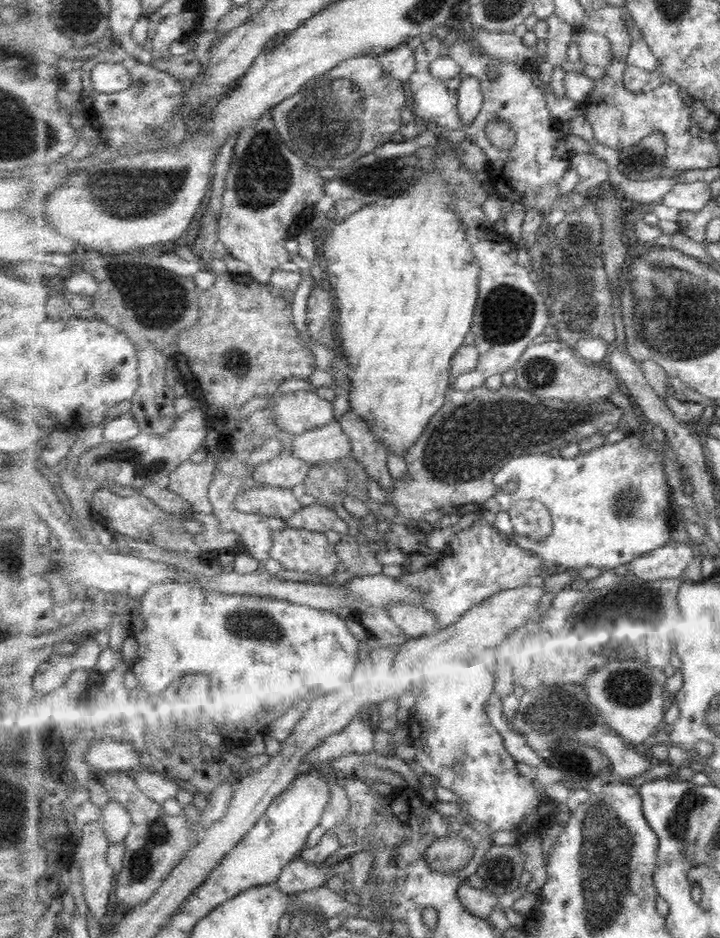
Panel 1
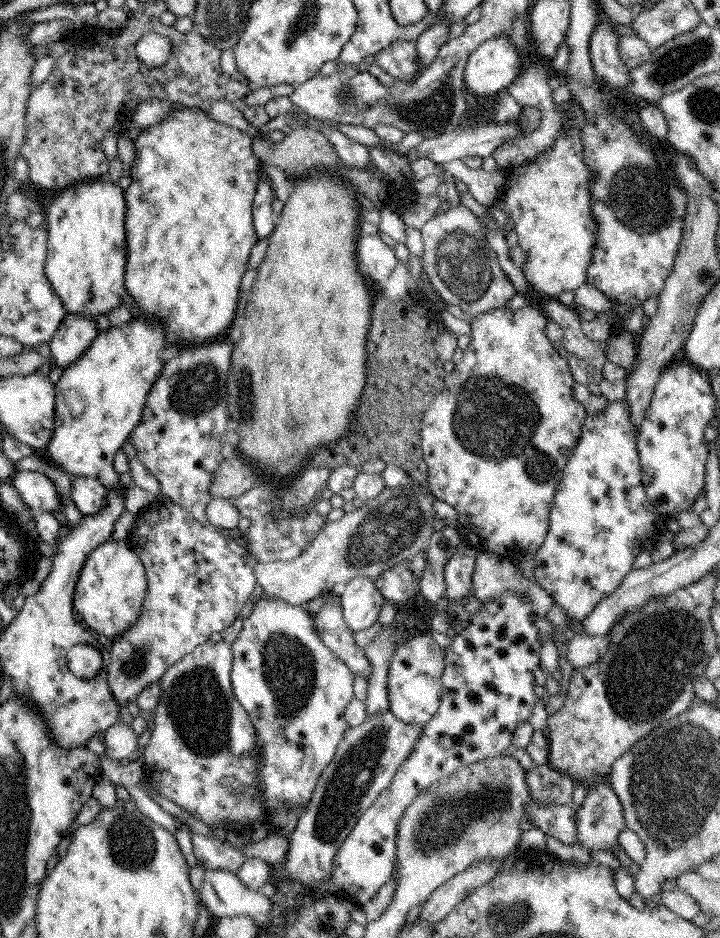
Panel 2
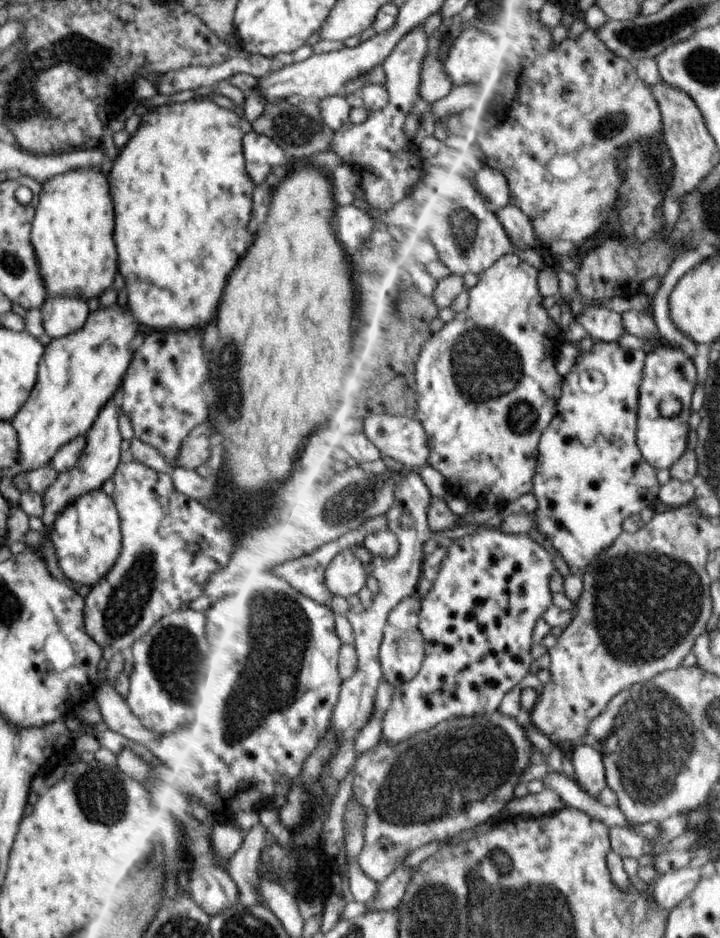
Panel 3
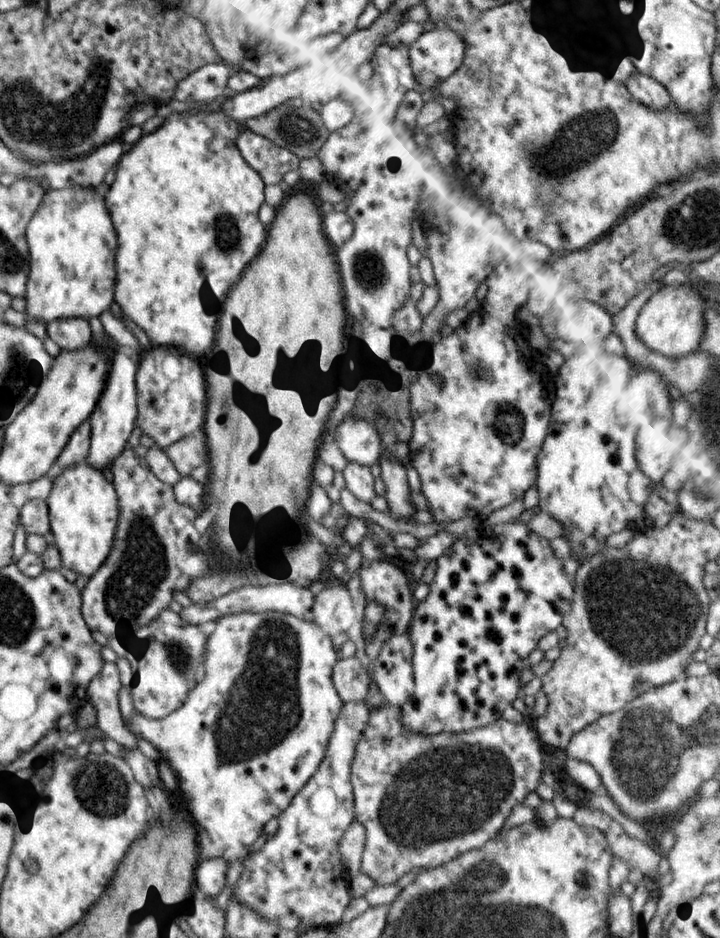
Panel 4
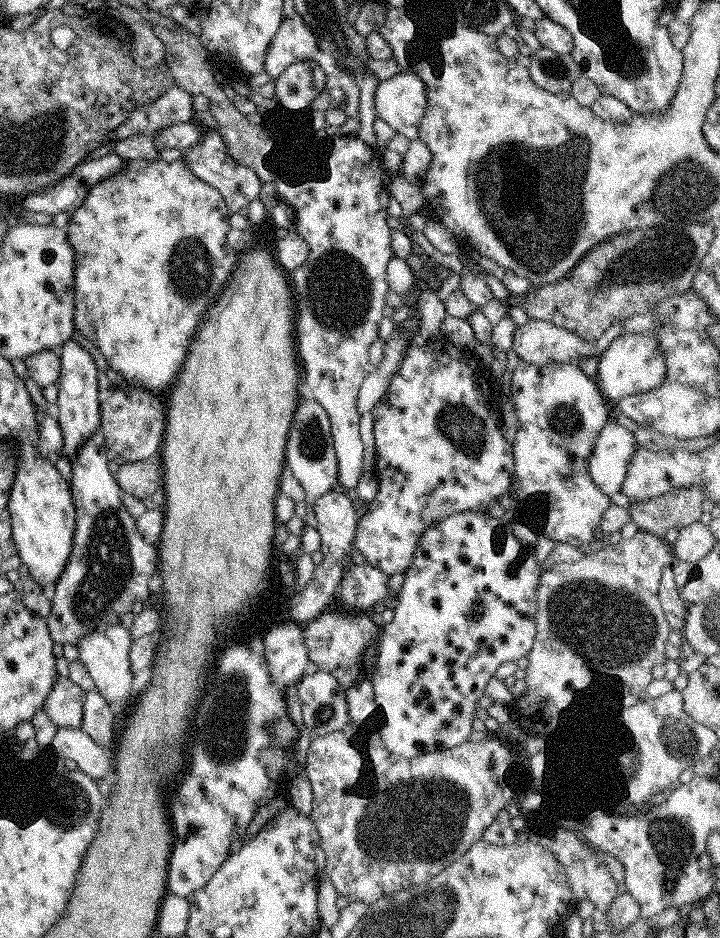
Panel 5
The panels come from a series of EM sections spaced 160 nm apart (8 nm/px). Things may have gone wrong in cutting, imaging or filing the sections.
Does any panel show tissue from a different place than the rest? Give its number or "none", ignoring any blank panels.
1

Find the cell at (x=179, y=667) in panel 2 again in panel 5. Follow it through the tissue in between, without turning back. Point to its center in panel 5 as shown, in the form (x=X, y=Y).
(x=106, y=652)

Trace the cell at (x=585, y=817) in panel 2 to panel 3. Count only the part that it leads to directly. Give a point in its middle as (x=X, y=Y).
(x=588, y=763)

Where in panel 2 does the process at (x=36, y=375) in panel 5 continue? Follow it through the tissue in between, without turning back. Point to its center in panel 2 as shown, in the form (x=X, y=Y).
(x=76, y=335)

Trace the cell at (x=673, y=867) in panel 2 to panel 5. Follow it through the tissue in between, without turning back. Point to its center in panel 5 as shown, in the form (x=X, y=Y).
(x=647, y=747)

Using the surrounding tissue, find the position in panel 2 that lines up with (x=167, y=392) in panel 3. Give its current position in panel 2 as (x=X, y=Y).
(x=177, y=425)

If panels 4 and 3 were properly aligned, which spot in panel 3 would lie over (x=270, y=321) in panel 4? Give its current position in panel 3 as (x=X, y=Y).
(x=264, y=318)

